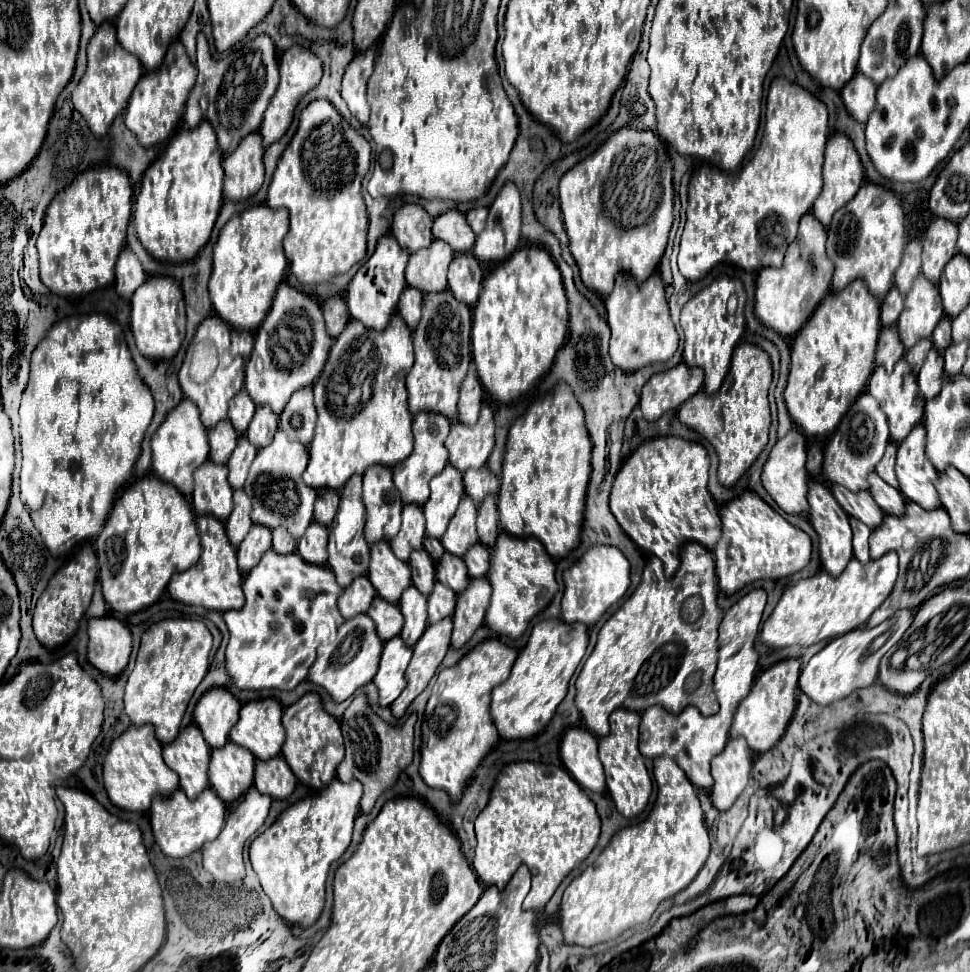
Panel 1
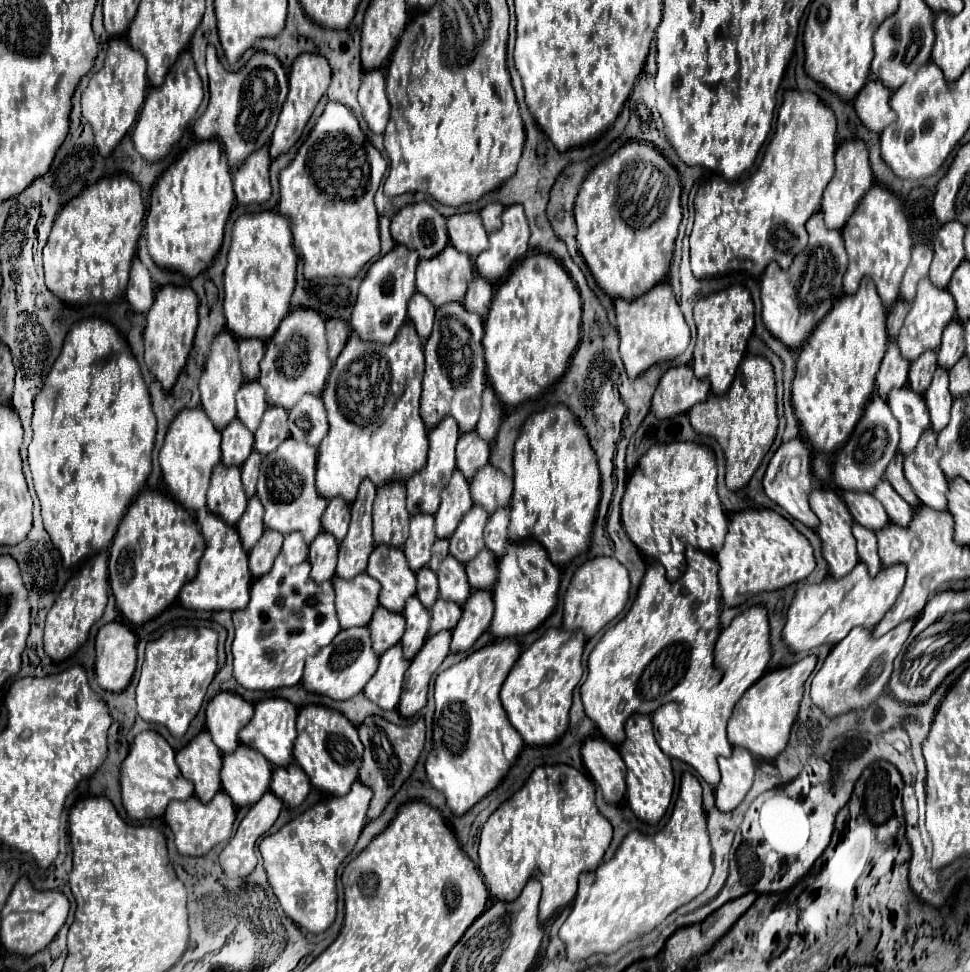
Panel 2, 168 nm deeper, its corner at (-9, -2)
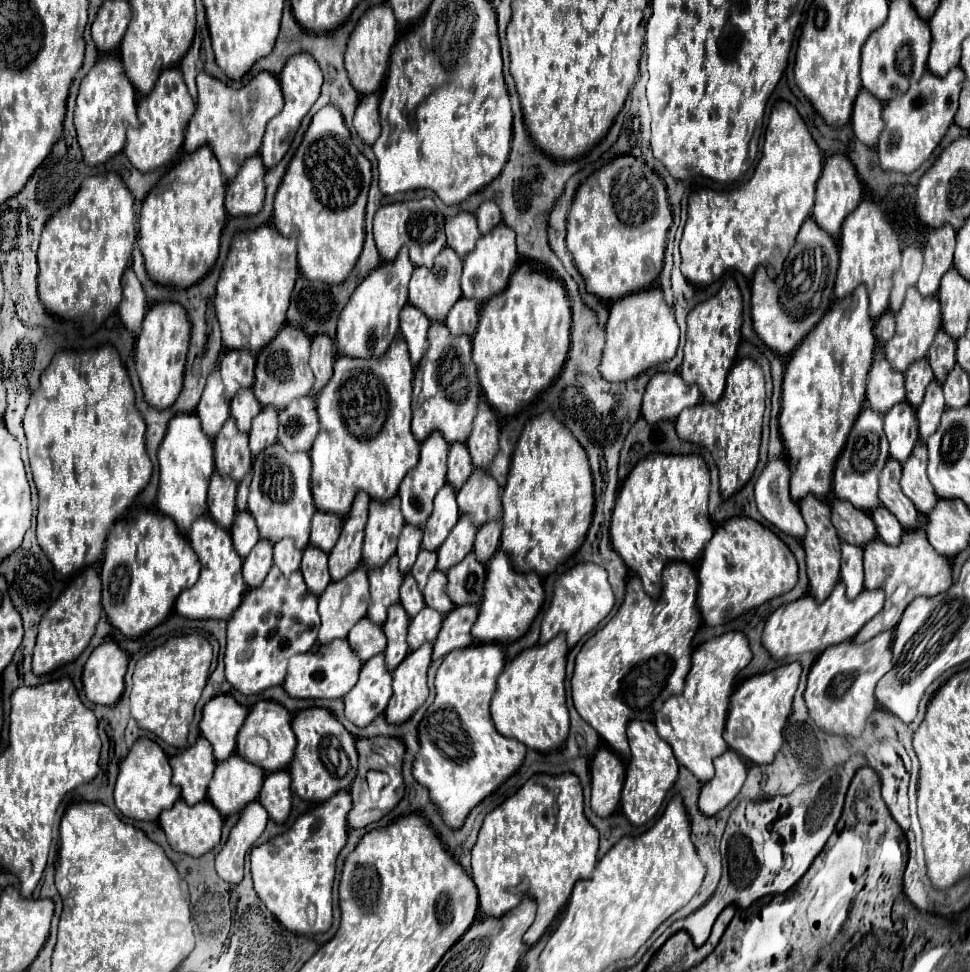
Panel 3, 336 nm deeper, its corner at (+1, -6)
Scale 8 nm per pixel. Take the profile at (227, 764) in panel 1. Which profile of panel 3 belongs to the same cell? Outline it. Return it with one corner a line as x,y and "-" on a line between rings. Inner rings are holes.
232,754
228,760
216,764
216,772
208,788
208,800
212,800
222,816
236,814
248,802
256,800
262,782
262,768
256,768
256,764
248,764
246,760
240,760
240,756

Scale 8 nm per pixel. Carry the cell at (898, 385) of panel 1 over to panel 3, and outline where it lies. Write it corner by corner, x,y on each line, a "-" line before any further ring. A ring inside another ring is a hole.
904,400
884,414
884,432
890,444
890,456
904,464
918,442
916,410

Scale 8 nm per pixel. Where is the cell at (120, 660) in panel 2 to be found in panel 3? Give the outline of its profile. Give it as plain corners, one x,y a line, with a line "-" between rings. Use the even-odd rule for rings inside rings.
110,636
96,646
84,666
82,682
86,698
94,704
114,706
124,692
124,674
128,668
128,654

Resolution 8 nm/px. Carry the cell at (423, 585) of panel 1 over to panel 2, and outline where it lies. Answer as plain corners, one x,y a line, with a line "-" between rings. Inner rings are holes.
420,568
416,572
416,578
418,578
418,590
416,590
416,596
418,600
424,604
424,608
432,608
434,602
438,600
438,580
436,580
436,574
430,572
430,568

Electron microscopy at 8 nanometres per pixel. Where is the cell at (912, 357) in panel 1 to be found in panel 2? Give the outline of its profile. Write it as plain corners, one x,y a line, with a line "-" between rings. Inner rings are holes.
926,350
918,360
914,360
910,364
910,388
916,392
916,394
924,394
926,388
930,386
932,382
932,376
934,376
934,370
938,368
938,362
936,362
936,352
932,350

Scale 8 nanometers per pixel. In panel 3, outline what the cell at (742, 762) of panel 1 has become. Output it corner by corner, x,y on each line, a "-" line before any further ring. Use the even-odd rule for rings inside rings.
726,750
714,760
716,774
702,786
698,808
704,816
714,816
726,808
740,792
746,780
746,764
734,750

